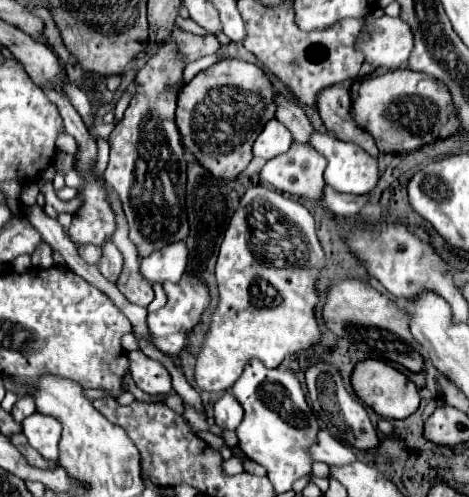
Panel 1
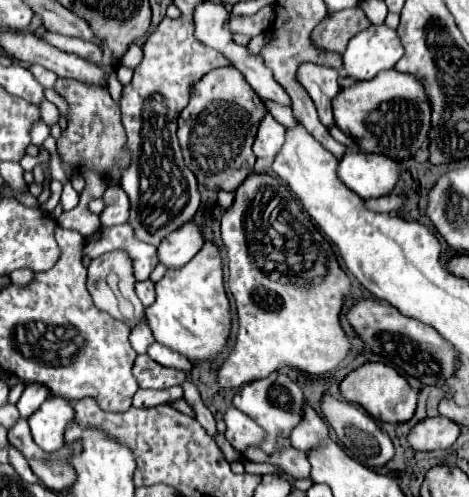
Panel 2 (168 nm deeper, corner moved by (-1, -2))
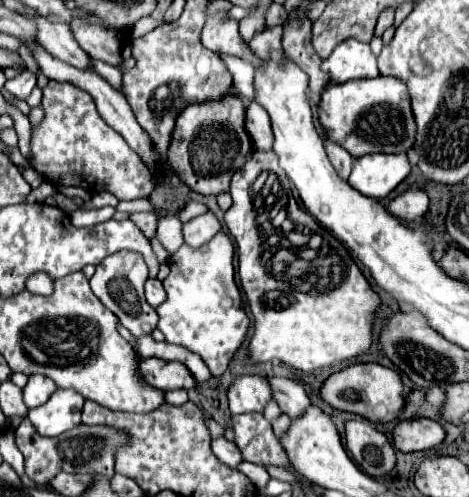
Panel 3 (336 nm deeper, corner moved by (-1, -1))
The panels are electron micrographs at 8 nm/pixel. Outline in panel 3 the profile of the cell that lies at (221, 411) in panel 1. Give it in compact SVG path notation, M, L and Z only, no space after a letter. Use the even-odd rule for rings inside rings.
M244 413L232 415L236 445L240 447L244 461L262 465L262 467L284 467L290 469L286 451L280 447L272 433L272 425L264 419L262 413Z

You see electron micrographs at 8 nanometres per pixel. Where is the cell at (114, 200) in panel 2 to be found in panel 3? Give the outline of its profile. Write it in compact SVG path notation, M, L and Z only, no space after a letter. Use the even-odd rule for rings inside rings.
M132 213L130 219L142 229L142 233L148 239L152 239L156 235L156 221L158 221L158 217L154 213Z

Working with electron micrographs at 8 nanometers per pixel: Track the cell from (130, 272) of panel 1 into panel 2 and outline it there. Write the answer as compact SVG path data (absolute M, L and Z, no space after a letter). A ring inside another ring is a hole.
M144 280L144 282L136 282L136 294L140 298L140 302L144 304L144 308L148 308L154 298L156 298L156 292L154 292L154 284L152 280Z

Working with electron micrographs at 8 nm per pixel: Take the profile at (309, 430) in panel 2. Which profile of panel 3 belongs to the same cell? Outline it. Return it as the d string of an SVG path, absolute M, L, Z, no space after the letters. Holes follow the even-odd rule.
M268 377L272 397L280 405L282 413L290 415L290 419L296 419L302 415L302 411L310 405L310 399L304 391L304 387L292 379L282 379L282 377Z

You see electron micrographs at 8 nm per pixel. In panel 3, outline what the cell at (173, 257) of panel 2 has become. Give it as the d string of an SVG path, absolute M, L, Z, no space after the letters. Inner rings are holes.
M212 211L194 217L184 225L184 243L188 245L204 245L220 231L220 221Z

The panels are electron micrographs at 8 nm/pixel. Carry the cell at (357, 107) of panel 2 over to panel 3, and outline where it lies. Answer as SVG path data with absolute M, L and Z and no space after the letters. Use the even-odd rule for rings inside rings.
M390 77L356 79L326 87L318 105L318 119L326 137L348 149L352 157L364 157L368 153L406 153L416 135L408 89Z

